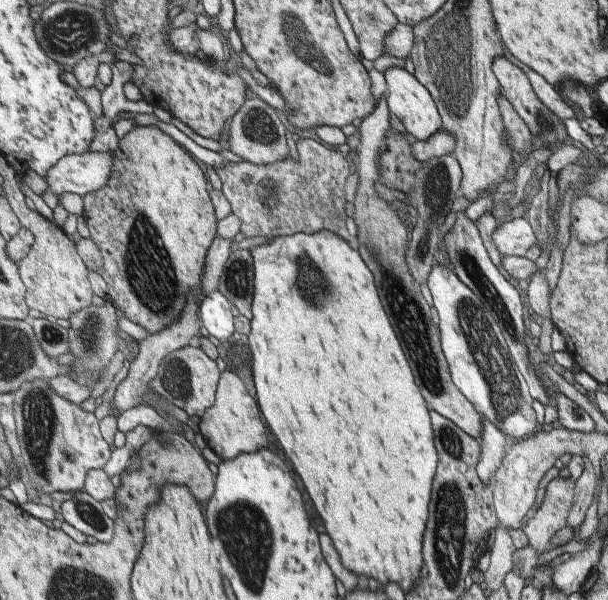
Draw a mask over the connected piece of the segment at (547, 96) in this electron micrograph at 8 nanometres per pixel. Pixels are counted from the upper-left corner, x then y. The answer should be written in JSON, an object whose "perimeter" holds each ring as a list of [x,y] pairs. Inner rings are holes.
{"perimeter":[[[503,54],[503,58],[507,58],[511,64],[515,64],[517,68],[521,68],[527,78],[529,78],[530,85],[533,92],[537,95],[537,98],[555,115],[557,118],[570,119],[573,118],[573,111],[571,108],[561,99],[561,96],[553,90],[551,84],[547,84],[537,72],[529,70],[527,66],[523,66],[519,60],[515,60],[511,54]]]}

